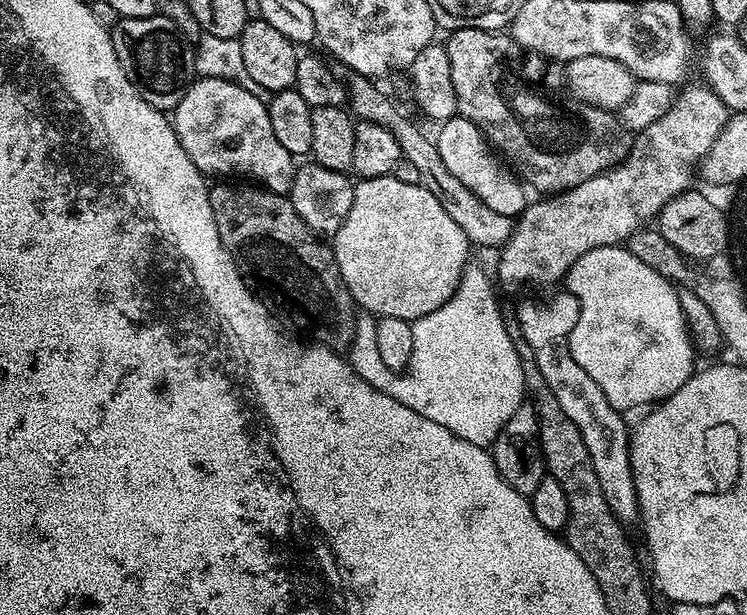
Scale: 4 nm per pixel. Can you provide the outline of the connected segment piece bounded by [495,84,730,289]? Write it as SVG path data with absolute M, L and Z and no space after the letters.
M698 84L698 86L690 86L690 87L689 86L690 85L687 85L684 89L681 89L680 90L680 91L682 91L681 93L680 93L680 91L677 93L677 96L672 101L672 106L671 106L670 110L666 114L664 114L662 116L662 118L658 118L657 122L652 122L650 124L650 126L643 128L641 132L635 133L635 136L634 136L634 139L632 142L632 148L628 151L628 157L626 157L622 161L622 163L616 165L615 168L609 168L608 171L606 171L606 172L599 172L598 175L590 177L589 180L584 180L578 186L574 186L573 188L567 189L567 191L565 191L563 193L563 195L561 195L559 198L536 198L536 199L540 199L540 200L533 199L531 201L531 203L529 203L528 207L525 208L524 211L520 213L519 216L515 217L514 223L512 225L512 233L510 234L510 238L508 239L508 241L506 243L503 244L503 246L499 249L499 252L498 252L498 255L500 255L500 261L498 261L496 264L497 273L495 272L495 275L498 277L498 280L499 280L498 275L500 275L501 282L504 283L505 286L508 288L520 288L523 286L523 284L529 284L529 286L532 288L552 288L553 287L552 289L555 289L557 287L557 285L555 286L555 284L558 283L559 280L561 283L561 281L563 281L565 279L565 277L567 277L569 270L571 270L571 268L574 266L574 262L578 262L578 258L582 258L582 254L586 254L587 252L589 252L590 250L594 250L595 248L601 248L602 246L610 246L611 244L615 244L617 246L623 245L626 241L629 240L629 238L631 236L633 236L633 234L635 232L640 231L642 226L647 225L650 221L653 221L654 219L657 219L659 217L661 210L664 208L666 202L672 201L673 198L676 197L678 194L687 191L691 187L690 182L692 180L692 176L693 176L693 180L694 180L694 177L696 174L696 165L704 159L705 154L707 154L710 150L710 146L712 146L714 144L714 139L718 136L718 134L721 133L721 130L724 129L724 126L725 126L726 122L728 121L728 118L730 115L730 110L729 110L729 108L727 108L725 103L722 102L722 100L720 98L718 98L718 96L716 94L714 94L712 89L709 88L707 85Z

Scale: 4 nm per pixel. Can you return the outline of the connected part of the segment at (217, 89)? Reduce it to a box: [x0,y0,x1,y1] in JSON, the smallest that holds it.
[170,76,298,193]

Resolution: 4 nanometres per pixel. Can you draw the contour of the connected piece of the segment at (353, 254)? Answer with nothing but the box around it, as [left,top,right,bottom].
[330,174,470,322]

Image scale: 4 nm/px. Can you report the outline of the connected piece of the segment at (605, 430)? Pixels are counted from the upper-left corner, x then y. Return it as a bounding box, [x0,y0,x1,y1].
[514,290,640,526]

